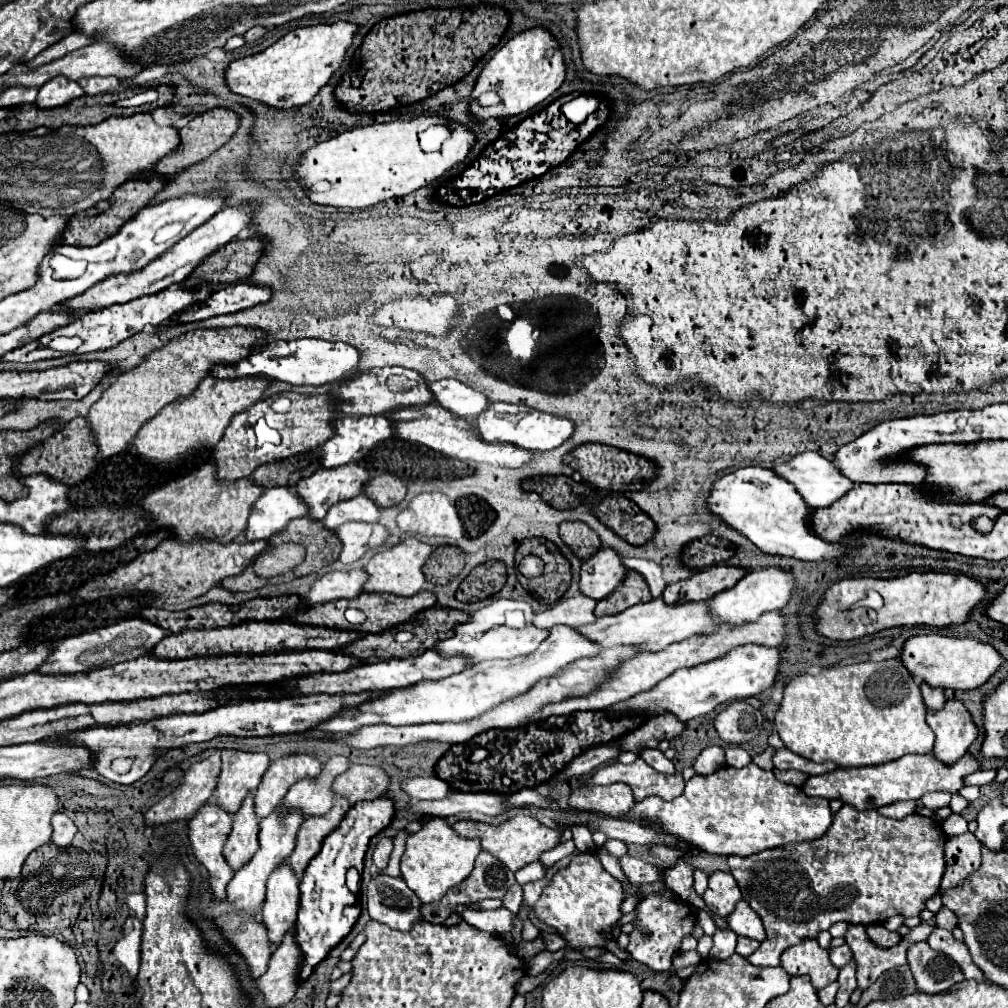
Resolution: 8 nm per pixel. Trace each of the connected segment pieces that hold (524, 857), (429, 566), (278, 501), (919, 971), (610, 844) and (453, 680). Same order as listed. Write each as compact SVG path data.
M522 812L512 814L506 822L498 824L498 826L484 824L484 822L474 822L474 820L458 820L458 822L454 822L452 828L454 828L462 838L480 838L482 850L484 850L484 852L490 852L492 856L496 856L496 858L498 858L500 862L504 862L512 872L524 868L524 866L530 864L530 862L536 862L542 852L552 850L552 848L558 844L560 834L562 834L562 830L552 830L552 828L544 826L542 822L538 822L536 818L532 818L532 816L528 816L528 814L522 814Z
M438 546L424 564L424 574L434 584L448 584L462 572L464 558L466 554L458 546Z
M266 488L266 492L252 506L244 538L270 540L274 534L280 534L290 520L302 516L308 516L308 506L294 488Z
M918 942L908 950L908 966L916 986L924 994L940 994L962 982L964 976L954 960L932 950L926 942Z
M606 840L604 848L606 848L606 852L608 852L612 858L620 858L622 854L626 854L626 844L624 844L624 842L618 842L618 840Z
M554 626L550 636L526 656L509 659L494 659L468 666L464 672L454 674L446 680L436 682L420 682L416 686L408 686L406 690L392 690L384 700L376 700L376 704L364 704L364 708L356 708L356 712L344 712L344 716L336 716L336 720L328 720L328 724L320 724L318 730L332 734L354 734L362 726L374 724L390 724L390 726L406 726L406 724L426 724L426 722L464 722L472 720L498 704L512 700L520 694L526 694L538 680L550 678L558 674L564 666L580 660L594 658L600 654L600 644L586 638L578 630L570 626Z

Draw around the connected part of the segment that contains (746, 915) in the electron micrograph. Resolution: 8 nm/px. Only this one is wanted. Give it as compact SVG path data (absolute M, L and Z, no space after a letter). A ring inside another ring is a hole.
M740 900L740 904L736 904L732 916L728 916L726 922L728 922L728 928L734 930L738 936L746 936L758 942L762 942L766 936L760 916L756 916L750 904L746 904L746 900Z

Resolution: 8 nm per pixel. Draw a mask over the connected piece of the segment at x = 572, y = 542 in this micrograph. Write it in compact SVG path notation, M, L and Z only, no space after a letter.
M562 522L560 538L564 540L564 544L572 548L572 552L578 558L584 558L584 560L602 546L598 534L584 522Z

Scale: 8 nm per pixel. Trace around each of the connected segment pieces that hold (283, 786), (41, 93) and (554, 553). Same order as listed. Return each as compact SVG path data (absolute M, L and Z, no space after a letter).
M288 754L274 760L262 776L260 786L254 792L256 814L268 816L286 796L288 788L300 778L314 778L322 770L316 756L310 754Z
M54 76L38 90L36 106L38 108L56 108L56 106L64 106L80 96L84 96L84 90L78 86L78 82L66 80L64 76Z
M530 538L524 542L524 548L530 548L530 554L538 554L544 560L544 574L532 580L520 580L524 588L538 596L544 604L558 602L570 586L572 570L566 556L558 550L558 546L544 538Z

